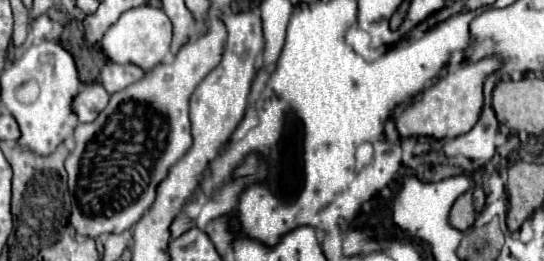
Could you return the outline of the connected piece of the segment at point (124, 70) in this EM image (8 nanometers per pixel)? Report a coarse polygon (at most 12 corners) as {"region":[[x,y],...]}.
{"region":[[104,65],[102,85],[110,95],[140,81],[138,65]]}

